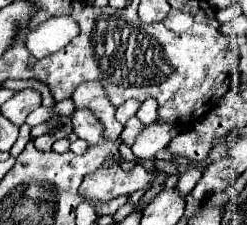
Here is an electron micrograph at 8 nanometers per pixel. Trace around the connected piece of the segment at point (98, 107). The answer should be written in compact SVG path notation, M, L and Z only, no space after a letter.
M97 81L81 83L73 91L71 99L77 107L89 107L97 115L97 119L105 127L105 139L107 141L119 139L119 135L123 131L123 125L115 121L115 107L111 105L111 101L107 97L107 91L103 89L101 83L97 83Z

